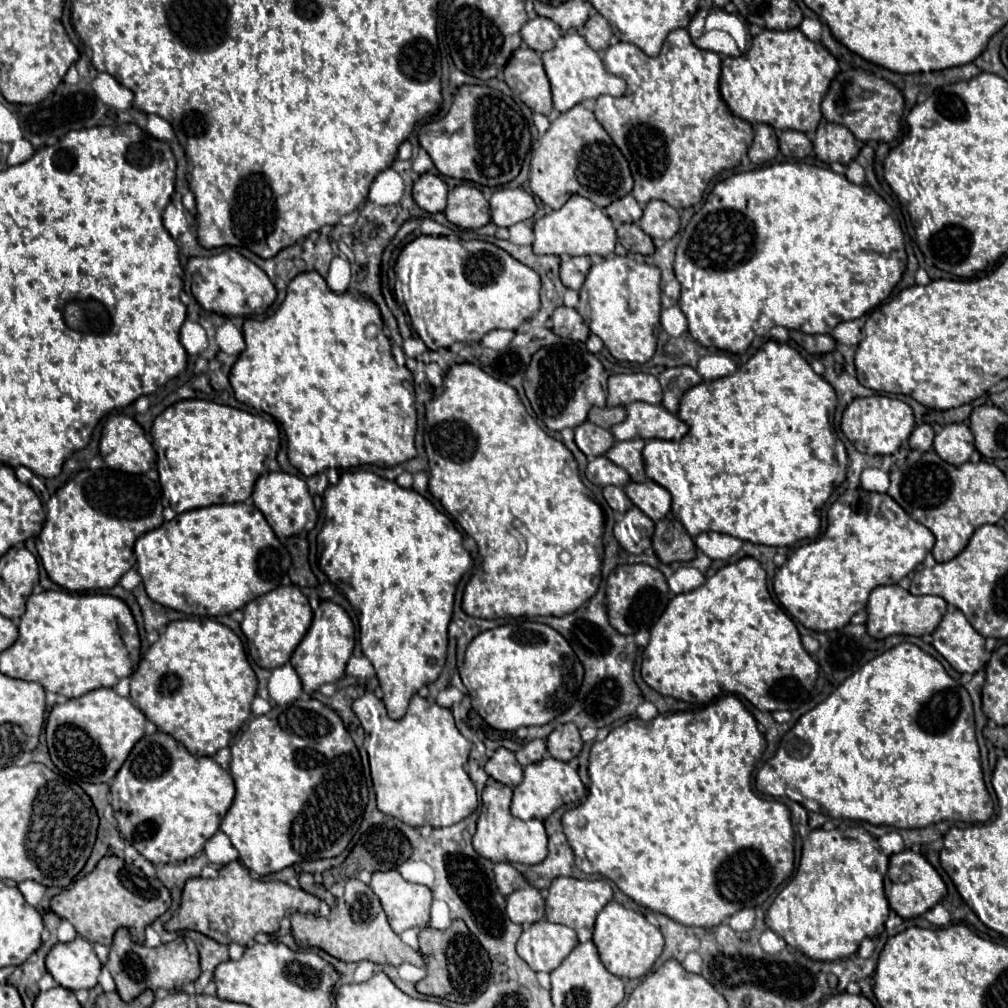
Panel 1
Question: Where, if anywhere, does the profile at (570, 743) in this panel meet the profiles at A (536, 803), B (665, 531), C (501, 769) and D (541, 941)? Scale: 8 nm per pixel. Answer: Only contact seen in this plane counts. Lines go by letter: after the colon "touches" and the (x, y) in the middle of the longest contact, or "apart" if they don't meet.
A: touches (556, 759)
B: apart
C: apart
D: apart

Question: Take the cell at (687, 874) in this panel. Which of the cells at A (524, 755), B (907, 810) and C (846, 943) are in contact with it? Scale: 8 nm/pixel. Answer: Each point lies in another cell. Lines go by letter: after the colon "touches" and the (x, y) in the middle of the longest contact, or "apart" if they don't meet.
A: apart
B: touches (763, 795)
C: touches (783, 885)

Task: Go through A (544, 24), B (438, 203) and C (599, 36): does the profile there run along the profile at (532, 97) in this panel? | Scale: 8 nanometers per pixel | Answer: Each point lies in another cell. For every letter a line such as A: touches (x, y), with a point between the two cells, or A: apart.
A: touches (532, 49)
B: apart
C: apart

